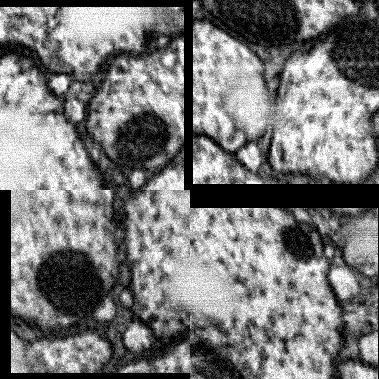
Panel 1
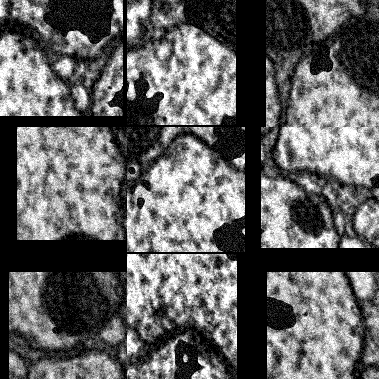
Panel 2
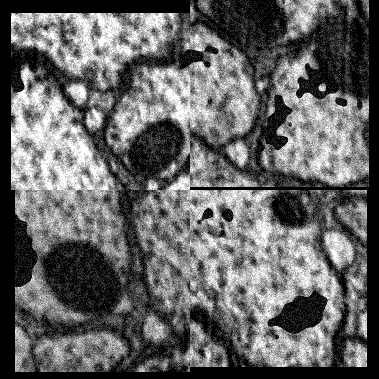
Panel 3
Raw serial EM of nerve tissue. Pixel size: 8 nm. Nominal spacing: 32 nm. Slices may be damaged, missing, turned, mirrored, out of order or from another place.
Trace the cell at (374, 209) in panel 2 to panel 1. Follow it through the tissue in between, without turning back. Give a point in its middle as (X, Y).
(372, 258)

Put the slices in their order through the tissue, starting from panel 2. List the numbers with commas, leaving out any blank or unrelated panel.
2, 1, 3

